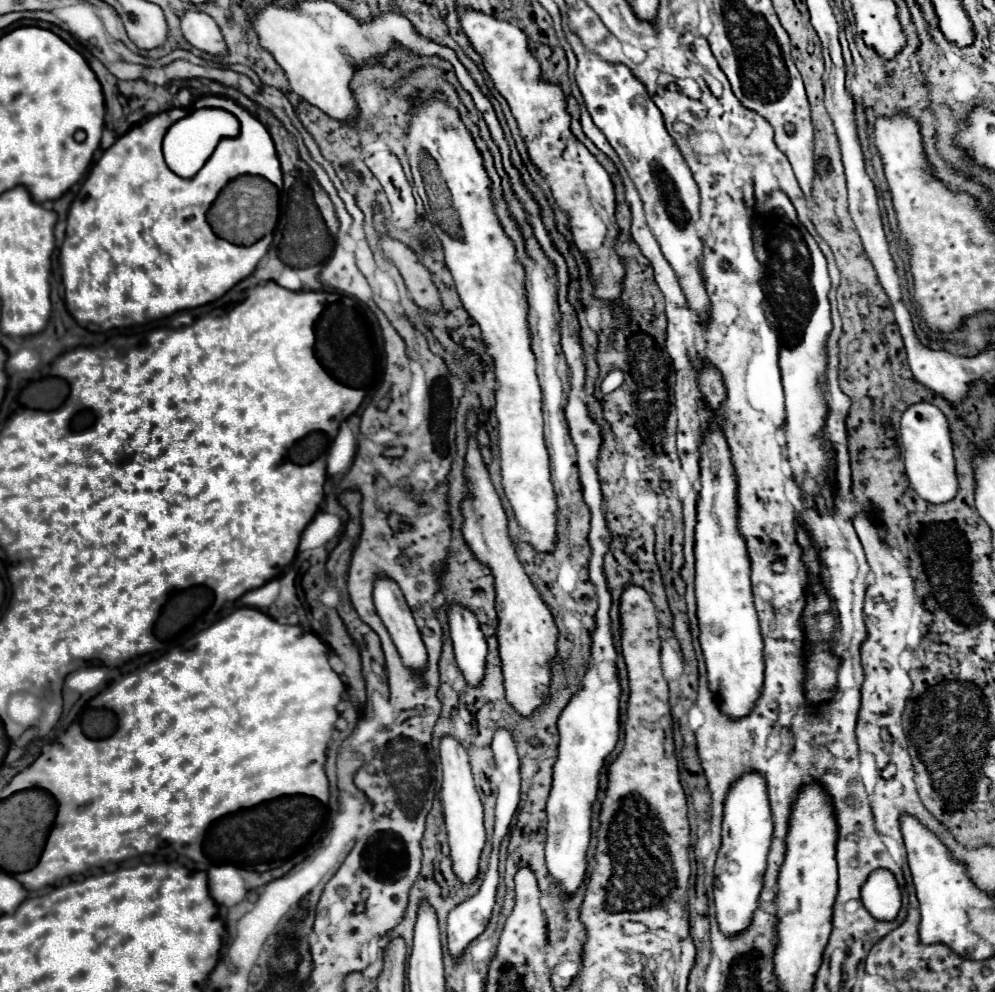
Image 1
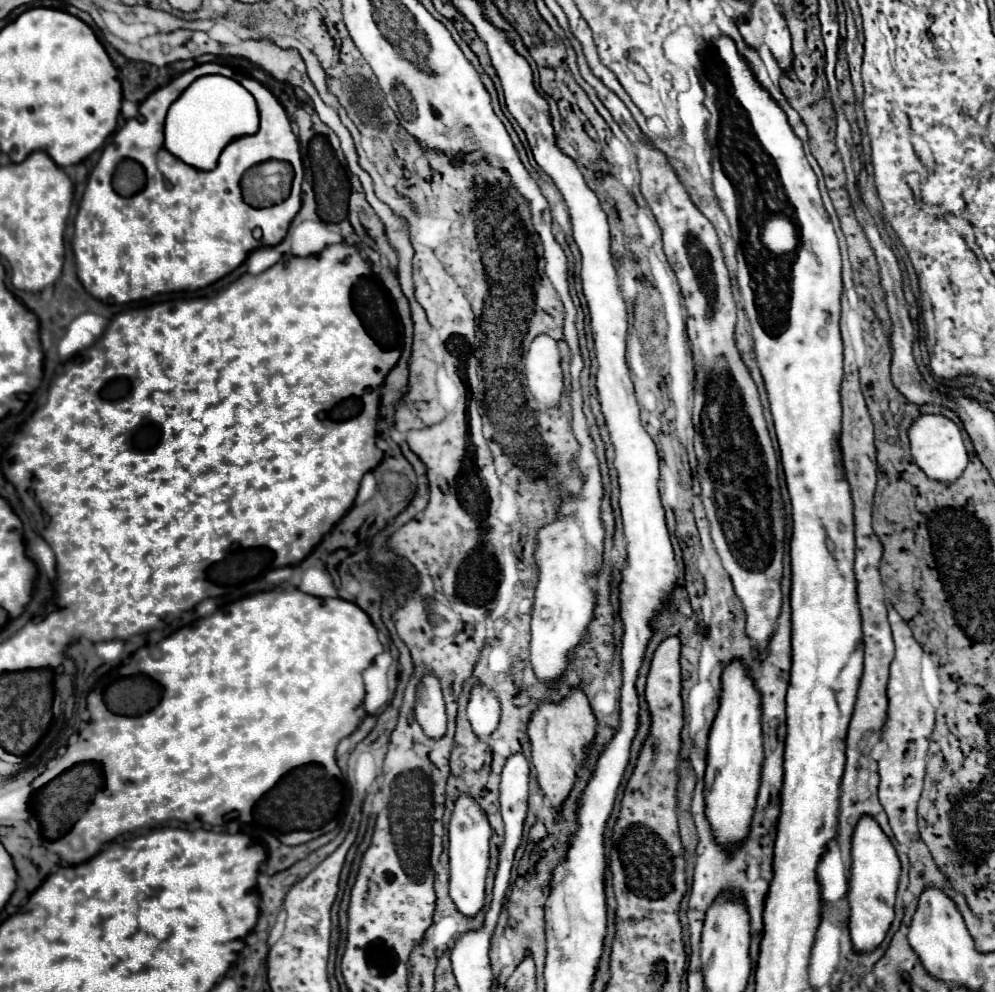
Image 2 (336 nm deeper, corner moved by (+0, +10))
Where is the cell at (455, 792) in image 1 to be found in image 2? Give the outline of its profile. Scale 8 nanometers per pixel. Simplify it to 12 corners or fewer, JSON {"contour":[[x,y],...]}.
{"contour":[[456,796],[448,832],[450,898],[464,916],[484,904],[488,816]]}

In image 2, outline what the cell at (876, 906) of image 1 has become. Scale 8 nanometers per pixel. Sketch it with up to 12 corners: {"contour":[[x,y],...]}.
{"contour":[[874,818],[852,836],[850,936],[858,952],[886,938],[900,860]]}

